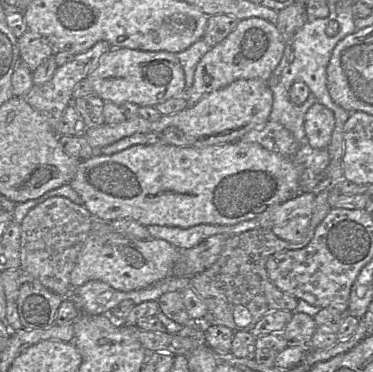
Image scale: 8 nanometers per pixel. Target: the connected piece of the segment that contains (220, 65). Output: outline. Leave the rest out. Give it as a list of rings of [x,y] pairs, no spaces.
[[[258,17],[239,20],[237,27],[198,62],[193,84],[183,94],[188,106],[194,105],[203,96],[236,80],[259,78],[267,81],[279,64],[285,46],[286,42],[275,24]]]

